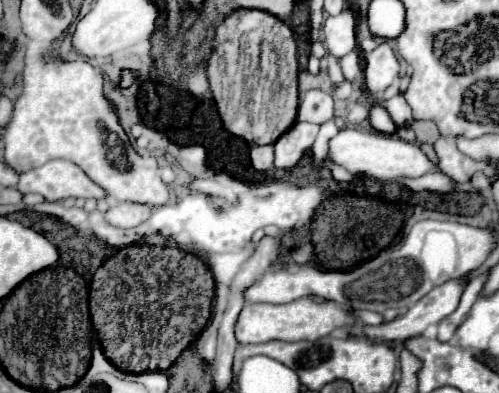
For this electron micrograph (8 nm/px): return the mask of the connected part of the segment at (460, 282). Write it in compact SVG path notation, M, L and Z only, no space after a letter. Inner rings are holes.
M466 276L456 278L452 282L444 282L444 286L436 286L424 298L420 298L420 302L416 302L404 316L400 316L400 318L396 318L396 320L392 320L388 324L380 324L380 326L354 326L352 334L358 334L358 336L364 334L364 336L368 336L370 340L376 340L376 342L380 342L380 340L388 340L388 342L396 340L396 342L400 342L400 340L406 340L410 336L422 334L428 326L442 322L446 316L450 316L458 308L466 286L468 286L468 278Z

